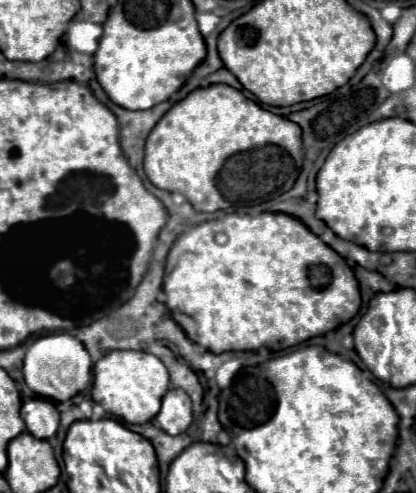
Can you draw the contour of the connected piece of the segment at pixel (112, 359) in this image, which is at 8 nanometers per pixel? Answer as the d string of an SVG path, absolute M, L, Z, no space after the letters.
M111 351L95 363L93 401L109 415L125 423L147 423L159 413L159 403L169 389L169 373L163 361L145 351Z

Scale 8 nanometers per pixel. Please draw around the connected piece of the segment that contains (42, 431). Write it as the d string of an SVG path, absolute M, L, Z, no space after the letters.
M31 399L23 403L21 417L27 425L27 431L37 439L51 439L59 427L59 411L47 399Z

